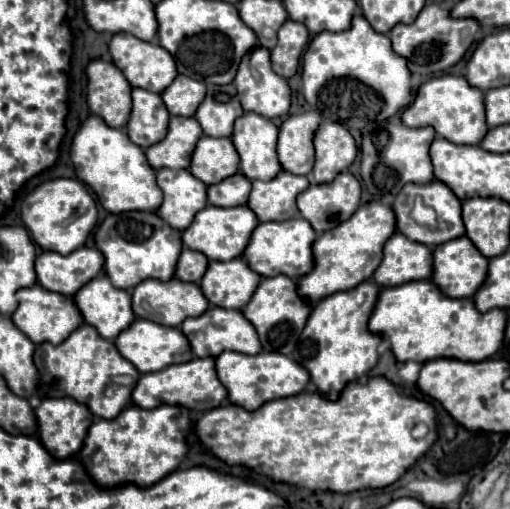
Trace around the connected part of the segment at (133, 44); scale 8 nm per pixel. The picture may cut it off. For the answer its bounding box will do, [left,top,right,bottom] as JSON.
[110,33,178,93]

